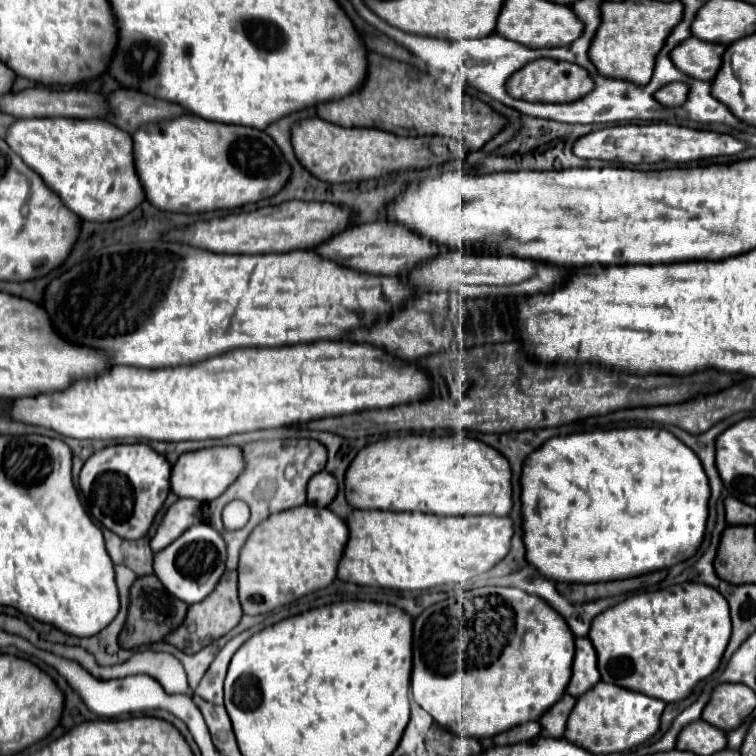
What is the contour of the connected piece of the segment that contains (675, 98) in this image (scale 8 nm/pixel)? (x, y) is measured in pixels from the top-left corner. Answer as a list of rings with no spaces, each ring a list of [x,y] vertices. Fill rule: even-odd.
[[[681,82],[667,84],[655,92],[655,100],[665,108],[677,108],[685,102],[685,98],[687,98],[687,86]]]

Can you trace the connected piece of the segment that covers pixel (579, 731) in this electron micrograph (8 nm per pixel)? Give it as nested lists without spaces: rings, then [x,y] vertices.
[[[597,682],[589,692],[577,698],[569,714],[569,722],[563,738],[581,746],[591,754],[621,752],[645,742],[659,730],[659,718],[663,708],[665,708],[663,700],[649,698],[633,690],[625,690],[615,684]]]

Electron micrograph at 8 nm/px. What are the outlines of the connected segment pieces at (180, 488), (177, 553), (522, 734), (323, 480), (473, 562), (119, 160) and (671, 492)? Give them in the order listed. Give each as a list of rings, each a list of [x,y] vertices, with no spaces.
[[[219,446],[219,448],[203,448],[197,452],[183,454],[173,470],[171,470],[171,490],[179,498],[195,498],[201,502],[211,502],[219,498],[243,472],[247,464],[241,448],[237,446]]]
[[[197,524],[189,528],[185,536],[179,536],[169,548],[157,552],[153,568],[155,576],[161,578],[161,582],[165,584],[165,588],[169,588],[169,592],[173,592],[173,596],[185,600],[187,604],[197,604],[215,590],[225,572],[225,560],[227,548],[223,536],[209,524]]]
[[[525,722],[525,724],[519,724],[517,728],[511,728],[511,730],[507,730],[507,732],[501,732],[501,734],[497,734],[497,736],[493,736],[493,744],[495,744],[495,746],[503,746],[503,744],[525,742],[525,740],[535,738],[539,732],[541,732],[539,722]]]
[[[319,472],[309,480],[307,488],[307,502],[309,504],[319,504],[319,506],[329,506],[337,496],[337,478],[333,474]]]
[[[353,510],[349,520],[349,542],[339,562],[339,578],[359,586],[383,586],[393,590],[427,590],[441,584],[461,584],[489,572],[511,550],[513,520],[509,516],[435,516],[421,512]]]
[[[27,118],[15,120],[5,132],[7,146],[21,156],[21,160],[35,170],[43,182],[61,198],[61,202],[77,214],[81,220],[109,222],[125,216],[137,204],[145,200],[133,166],[133,140],[131,134],[119,130],[105,120],[83,120],[83,118]]]
[[[615,428],[551,438],[527,456],[521,476],[527,560],[549,580],[583,584],[671,568],[699,550],[709,518],[709,498],[711,488],[701,460],[667,430]]]

